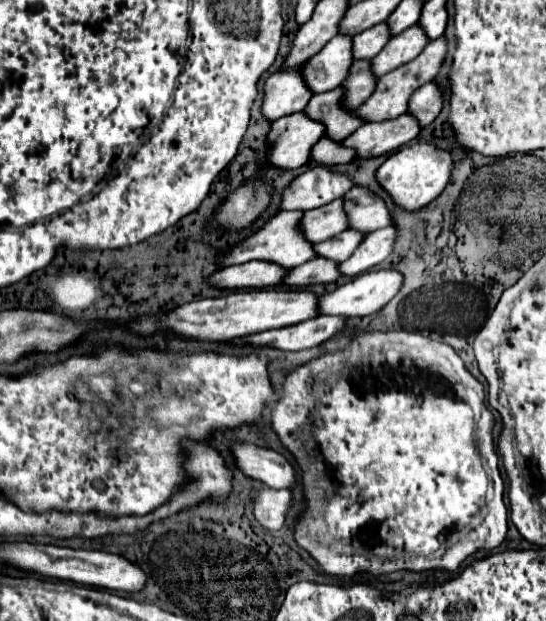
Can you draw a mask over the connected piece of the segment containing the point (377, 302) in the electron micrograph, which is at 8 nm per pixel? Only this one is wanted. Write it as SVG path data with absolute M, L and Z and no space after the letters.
M381 269L381 271L371 271L365 275L355 277L353 281L341 285L333 293L327 293L319 301L319 313L321 315L345 315L345 317L365 317L381 311L385 303L389 303L399 289L403 287L403 275L395 269Z

